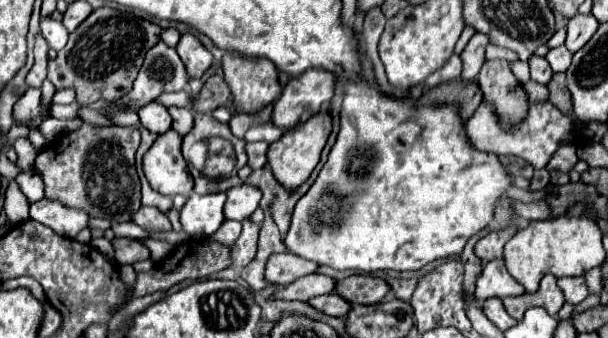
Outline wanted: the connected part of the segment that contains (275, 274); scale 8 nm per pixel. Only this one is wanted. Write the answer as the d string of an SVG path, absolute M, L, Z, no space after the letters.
M274 253L266 261L266 281L276 285L288 285L298 277L316 273L316 269L318 265L308 259L296 257L292 253Z

